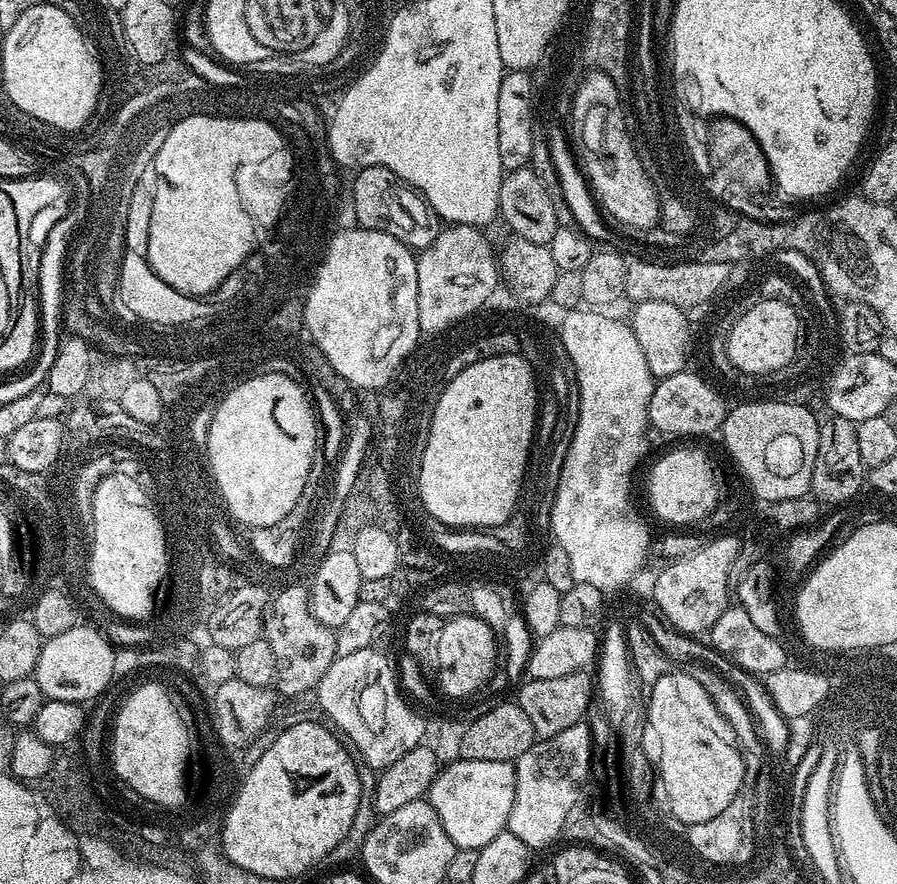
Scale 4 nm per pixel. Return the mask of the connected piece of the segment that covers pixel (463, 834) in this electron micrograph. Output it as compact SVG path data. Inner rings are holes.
M456 758L453 764L445 768L443 765L442 770L437 771L436 781L426 799L457 849L479 850L507 829L515 797L516 770L512 764Z

